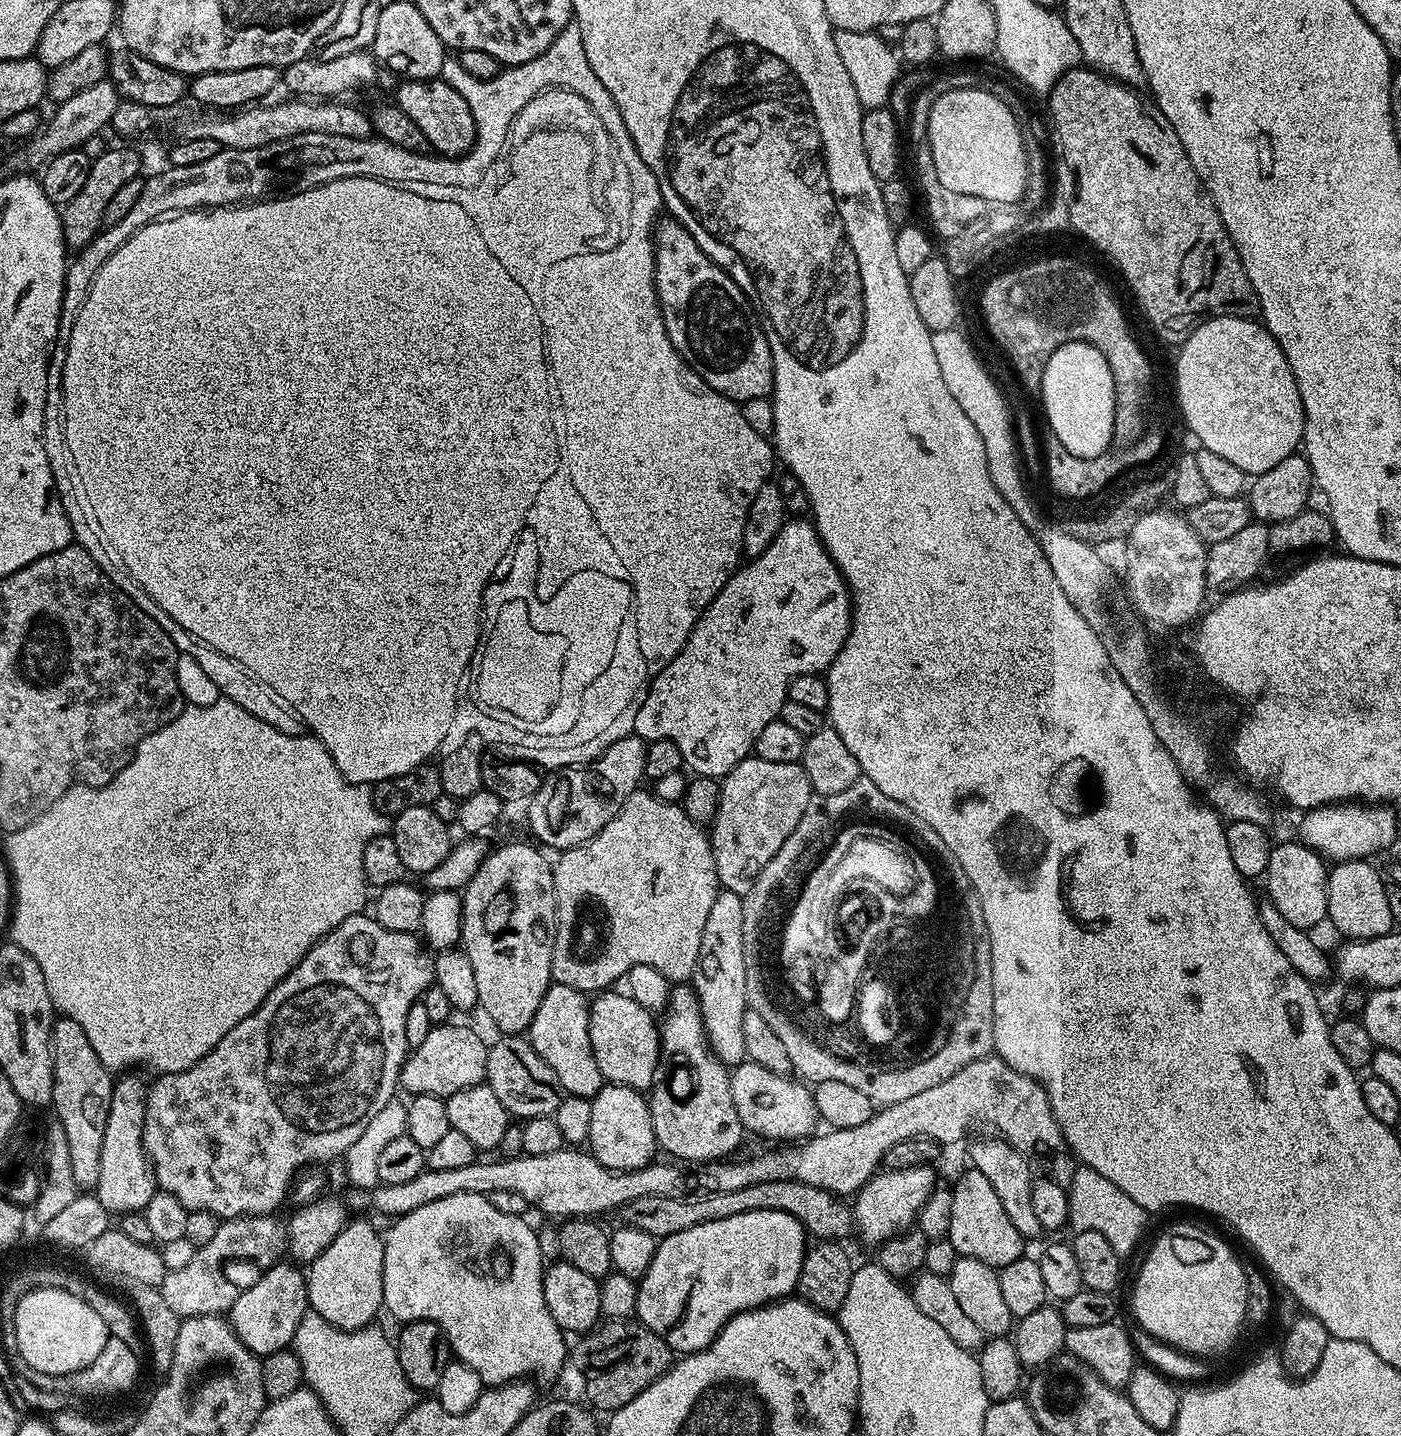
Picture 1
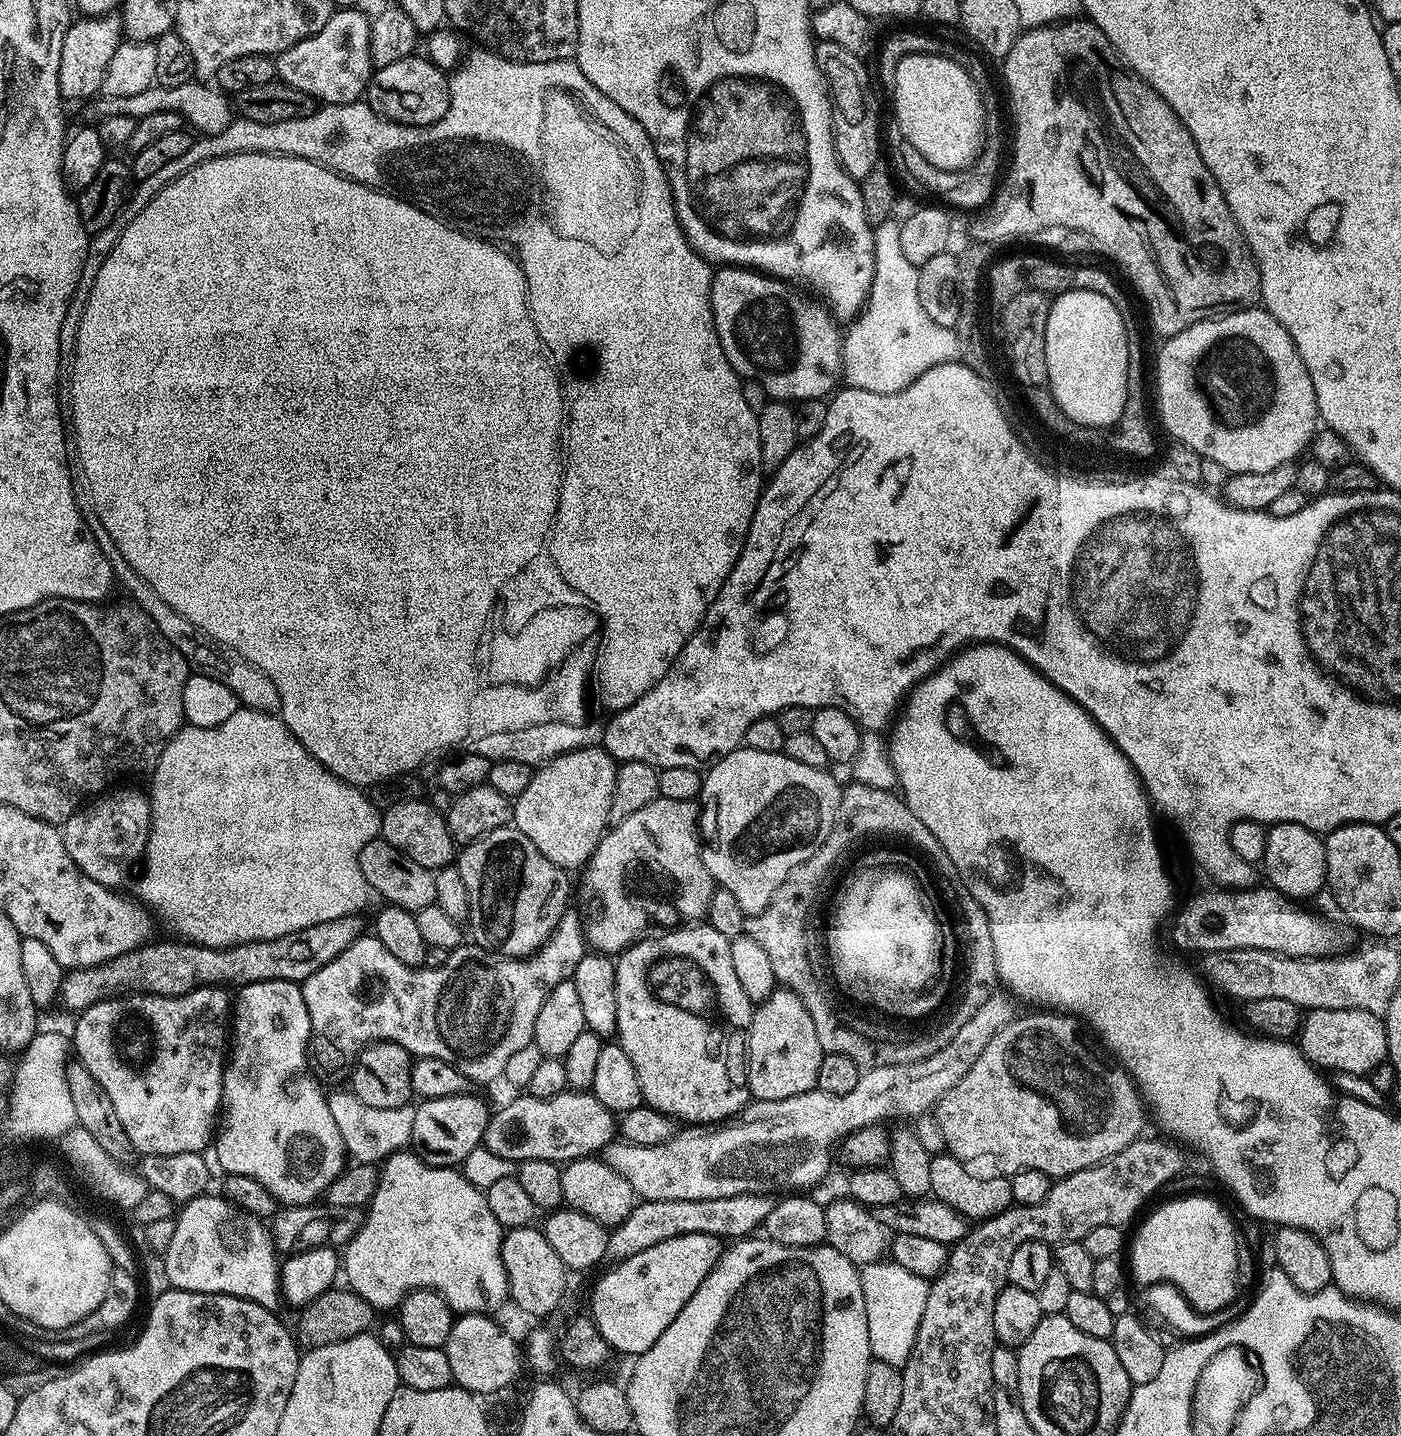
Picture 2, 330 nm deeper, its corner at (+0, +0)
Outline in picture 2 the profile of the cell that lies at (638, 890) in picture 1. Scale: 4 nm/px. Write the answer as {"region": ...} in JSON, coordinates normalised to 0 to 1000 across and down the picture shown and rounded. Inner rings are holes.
{"region":[[[471,554],[458,561],[458,564],[453,564],[450,570],[443,574],[437,574],[432,579],[424,595],[415,605],[417,630],[420,632],[420,641],[419,639],[416,641],[415,647],[420,661],[428,664],[442,664],[453,657],[463,648],[463,632],[465,626],[483,632],[488,642],[500,642],[505,639],[510,614],[502,602],[501,587],[497,583],[497,570],[500,568],[497,561],[497,557],[481,558],[481,556]]]}

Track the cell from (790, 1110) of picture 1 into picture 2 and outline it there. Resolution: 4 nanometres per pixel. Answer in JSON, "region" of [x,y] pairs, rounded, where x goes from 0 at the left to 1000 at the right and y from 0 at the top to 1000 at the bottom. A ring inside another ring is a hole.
{"region":[[[555,689],[537,704],[532,719],[534,760],[540,766],[560,766],[579,760],[588,735],[572,696],[566,691]]]}

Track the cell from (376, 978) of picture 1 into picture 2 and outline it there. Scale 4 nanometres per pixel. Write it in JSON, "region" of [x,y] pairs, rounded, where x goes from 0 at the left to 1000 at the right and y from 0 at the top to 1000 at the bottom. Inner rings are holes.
{"region":[[[408,634],[403,635],[403,639],[398,642],[397,647],[394,648],[394,652],[391,656],[385,662],[378,666],[375,667],[356,666],[354,663],[348,663],[345,660],[342,660],[338,656],[334,656],[328,660],[323,660],[320,664],[320,669],[315,674],[303,674],[302,673],[293,674],[287,670],[284,670],[284,667],[281,667],[281,664],[278,664],[278,662],[276,662],[276,659],[273,659],[273,656],[269,655],[268,651],[261,650],[258,652],[257,654],[253,655],[247,662],[244,662],[244,664],[241,667],[238,667],[238,670],[230,673],[230,675],[221,678],[221,681],[216,683],[217,697],[220,701],[220,705],[223,710],[223,715],[224,717],[224,721],[220,726],[219,732],[222,746],[226,750],[232,749],[233,751],[237,752],[242,747],[246,746],[246,747],[248,747],[252,743],[253,739],[256,736],[257,733],[263,727],[276,726],[289,728],[300,727],[300,731],[298,731],[300,735],[306,735],[307,737],[313,737],[315,740],[321,740],[329,748],[334,750],[335,753],[340,754],[340,752],[343,755],[348,755],[350,752],[354,751],[356,753],[360,749],[361,739],[369,731],[373,731],[373,728],[380,726],[381,712],[384,712],[384,703],[387,703],[387,698],[390,698],[393,689],[395,687],[398,687],[398,684],[407,682],[410,678],[410,675],[413,675],[413,670],[415,670],[415,667],[418,664],[418,655],[415,647],[415,642],[414,639],[411,639],[410,635]]]}

